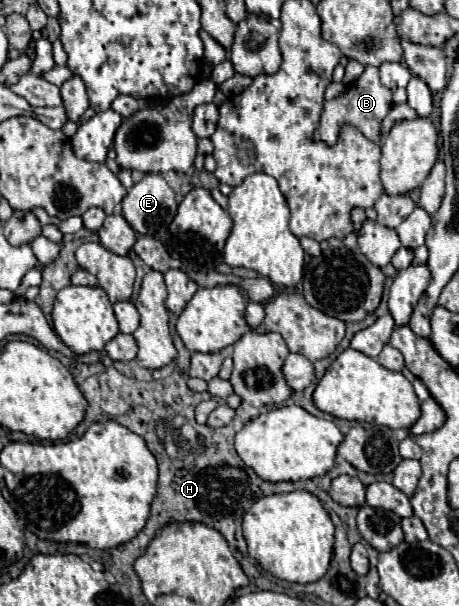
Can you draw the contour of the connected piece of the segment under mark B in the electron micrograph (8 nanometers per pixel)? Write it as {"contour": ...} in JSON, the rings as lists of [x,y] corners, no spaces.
{"contour":[[[366,66],[366,70],[362,72],[362,76],[348,86],[346,94],[342,98],[334,98],[324,102],[324,110],[322,110],[322,120],[320,120],[320,128],[316,130],[314,138],[324,140],[328,144],[334,144],[338,140],[340,134],[340,124],[352,124],[356,126],[366,138],[370,138],[372,142],[380,140],[380,122],[384,120],[384,116],[388,114],[392,106],[392,92],[380,84],[380,76],[378,76],[378,68],[374,66]]]}

